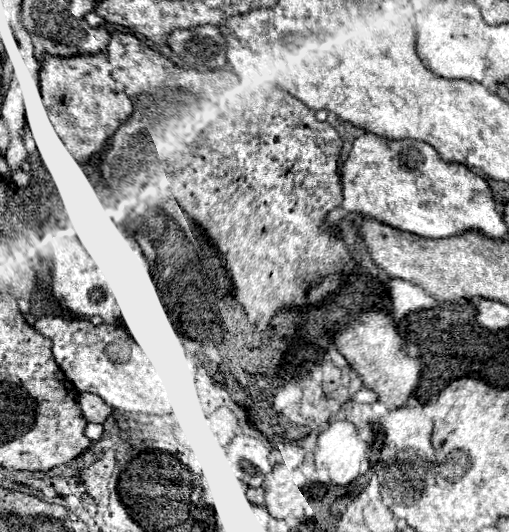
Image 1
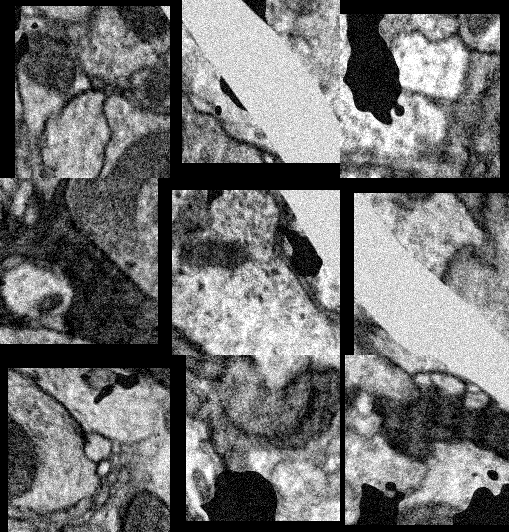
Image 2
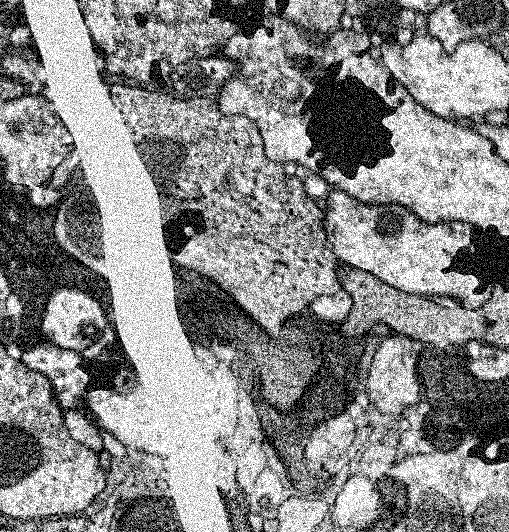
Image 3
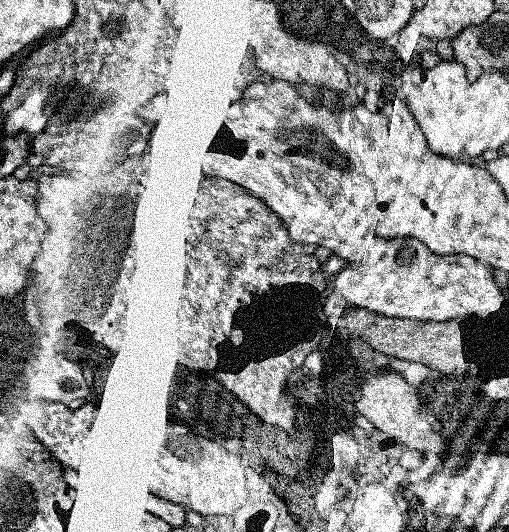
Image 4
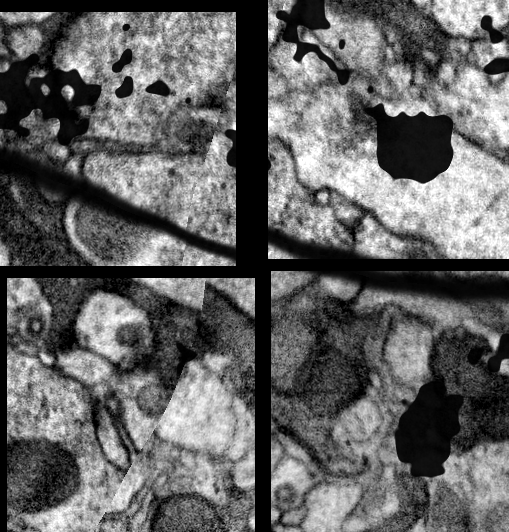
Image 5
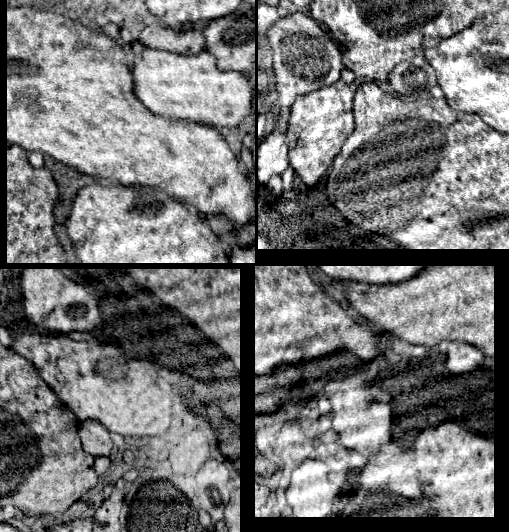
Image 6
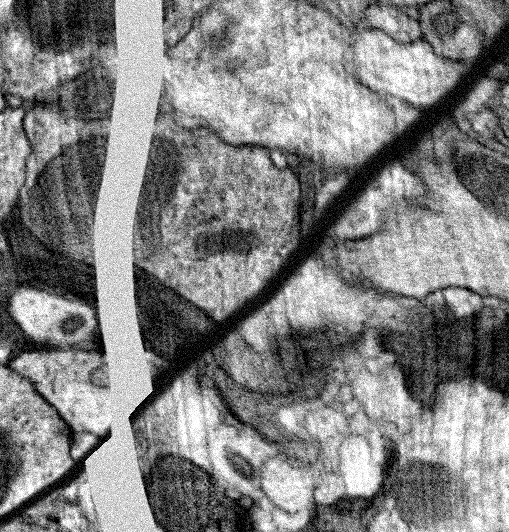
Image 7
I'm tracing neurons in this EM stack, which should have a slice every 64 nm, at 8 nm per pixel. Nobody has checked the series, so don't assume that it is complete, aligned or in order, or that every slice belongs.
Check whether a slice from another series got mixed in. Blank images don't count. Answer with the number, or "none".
none

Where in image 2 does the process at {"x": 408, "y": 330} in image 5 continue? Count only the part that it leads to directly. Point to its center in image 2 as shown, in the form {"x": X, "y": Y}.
{"x": 375, "y": 468}

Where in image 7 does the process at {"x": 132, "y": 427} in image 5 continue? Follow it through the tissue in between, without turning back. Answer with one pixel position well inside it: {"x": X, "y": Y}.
{"x": 101, "y": 394}

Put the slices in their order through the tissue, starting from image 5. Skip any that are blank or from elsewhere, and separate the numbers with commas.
5, 3, 4, 1, 6, 7, 2

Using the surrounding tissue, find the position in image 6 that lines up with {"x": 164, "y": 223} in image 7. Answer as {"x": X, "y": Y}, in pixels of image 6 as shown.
{"x": 426, "y": 194}

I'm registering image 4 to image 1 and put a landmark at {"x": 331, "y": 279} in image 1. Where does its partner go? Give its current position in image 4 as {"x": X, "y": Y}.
{"x": 340, "y": 363}

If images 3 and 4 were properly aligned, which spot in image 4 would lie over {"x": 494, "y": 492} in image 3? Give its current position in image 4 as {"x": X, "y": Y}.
{"x": 503, "y": 512}

